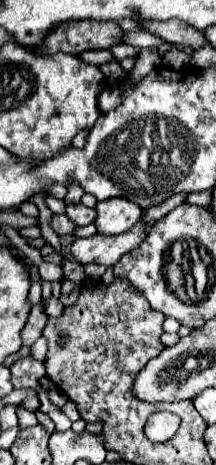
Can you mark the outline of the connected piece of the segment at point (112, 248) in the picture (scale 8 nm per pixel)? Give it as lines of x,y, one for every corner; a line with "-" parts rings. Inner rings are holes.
139,222
137,226
133,226
133,230
127,230
125,234
119,236
105,238
103,234
95,234
89,238
77,238
71,246
71,254
81,264
95,262
95,264
113,266
117,260
121,260
121,256
137,248
143,242
143,238
147,238
147,232
151,228
153,224
145,226
145,222

